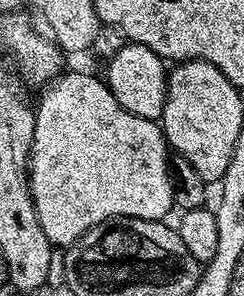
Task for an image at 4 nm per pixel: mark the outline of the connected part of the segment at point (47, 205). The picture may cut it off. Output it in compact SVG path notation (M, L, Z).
M83 69L57 75L43 88L40 103L35 104L36 124L28 184L42 233L46 233L56 249L71 247L91 227L115 219L117 215L163 220L164 214L174 207L170 148L161 124L154 119L134 117L130 109L122 109L114 93L110 93L107 82L92 75Z

